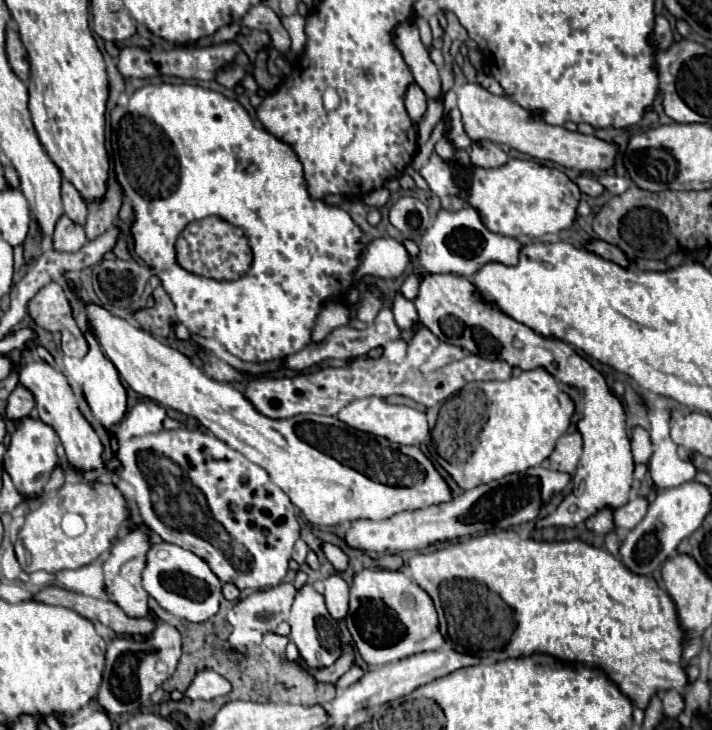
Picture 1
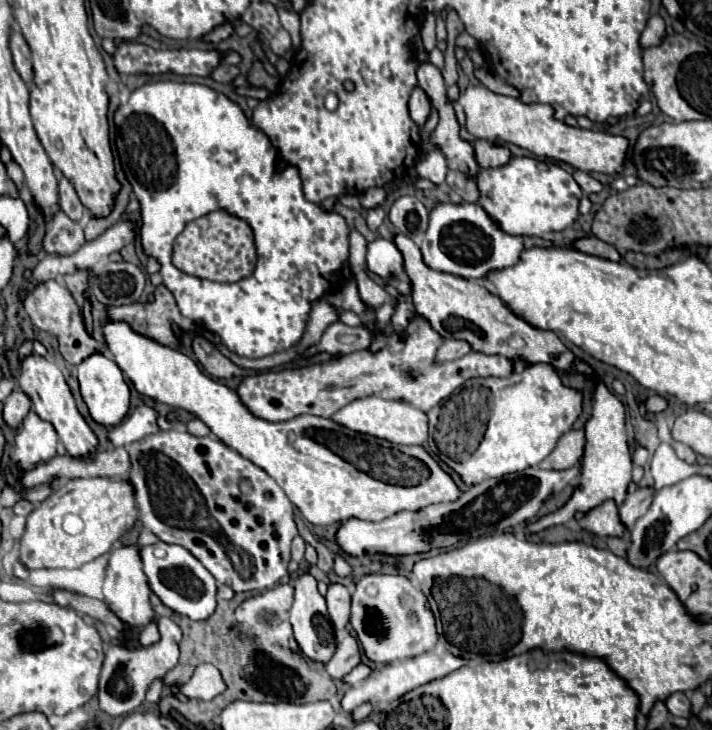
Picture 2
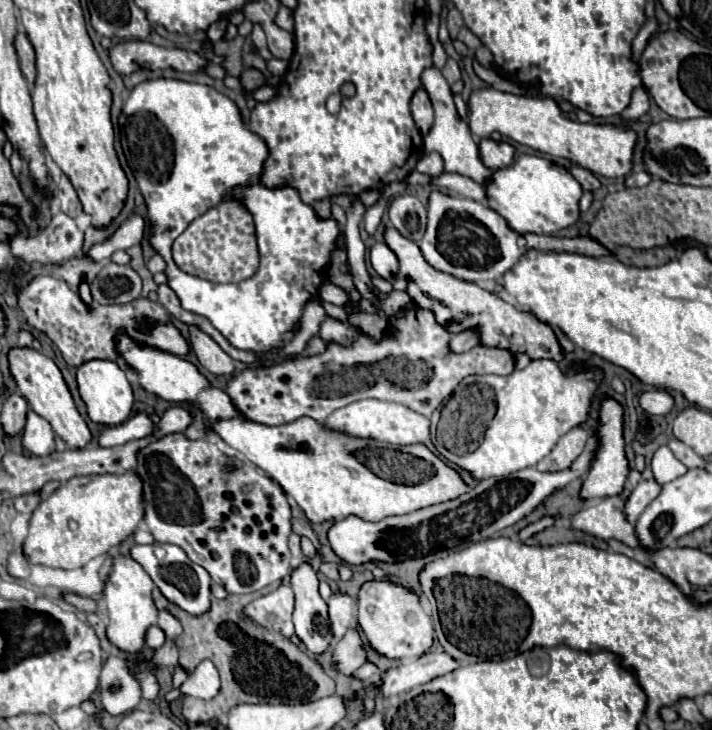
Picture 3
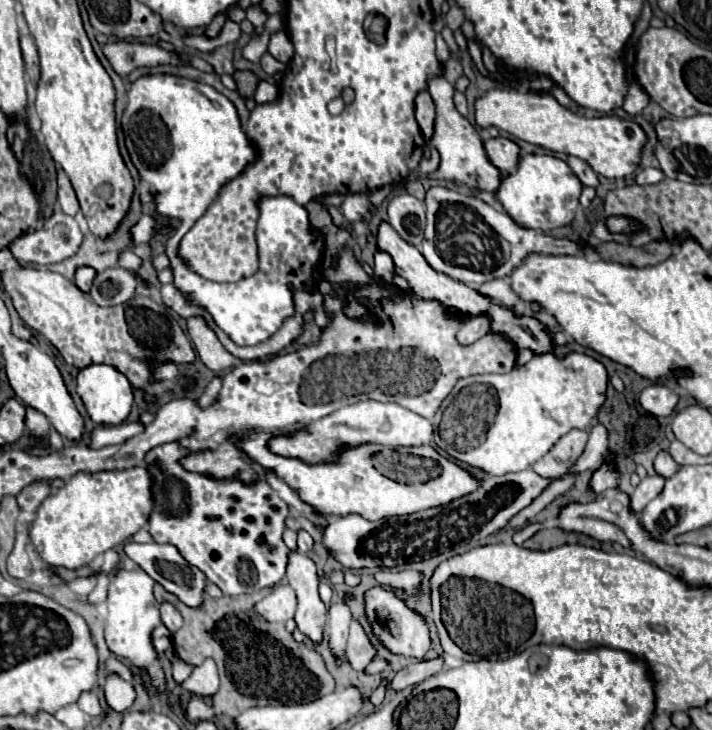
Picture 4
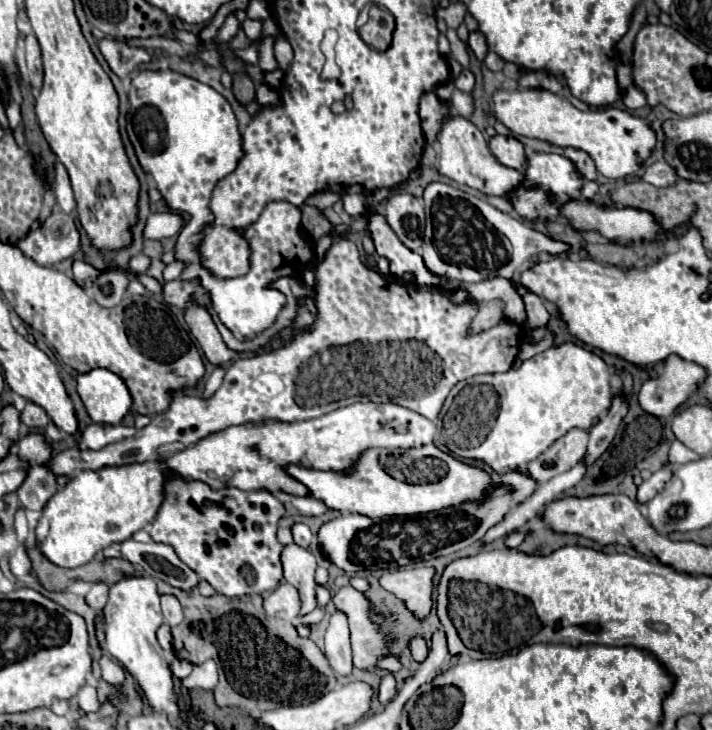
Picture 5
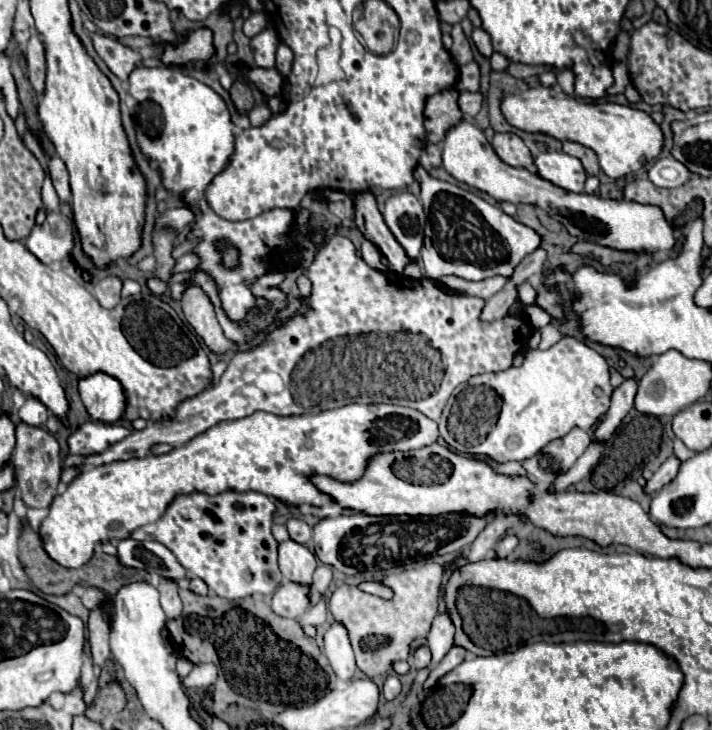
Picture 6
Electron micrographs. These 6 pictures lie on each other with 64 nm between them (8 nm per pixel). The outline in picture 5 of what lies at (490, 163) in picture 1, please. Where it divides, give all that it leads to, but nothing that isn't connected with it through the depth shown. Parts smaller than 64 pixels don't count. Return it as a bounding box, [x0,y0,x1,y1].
[490,136,526,170]

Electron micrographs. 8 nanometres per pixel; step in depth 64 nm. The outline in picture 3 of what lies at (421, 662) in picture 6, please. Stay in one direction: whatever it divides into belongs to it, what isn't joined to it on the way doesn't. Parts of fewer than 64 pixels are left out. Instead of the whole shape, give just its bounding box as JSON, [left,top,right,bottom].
[358,580,434,658]

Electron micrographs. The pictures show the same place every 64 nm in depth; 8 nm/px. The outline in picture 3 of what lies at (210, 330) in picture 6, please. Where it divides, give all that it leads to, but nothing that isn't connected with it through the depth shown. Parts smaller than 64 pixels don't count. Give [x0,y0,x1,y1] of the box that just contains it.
[190,326,246,376]

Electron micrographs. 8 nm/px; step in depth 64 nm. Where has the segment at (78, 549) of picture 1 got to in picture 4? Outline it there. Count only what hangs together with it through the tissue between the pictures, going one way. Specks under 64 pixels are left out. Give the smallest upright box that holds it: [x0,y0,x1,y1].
[30,466,152,568]

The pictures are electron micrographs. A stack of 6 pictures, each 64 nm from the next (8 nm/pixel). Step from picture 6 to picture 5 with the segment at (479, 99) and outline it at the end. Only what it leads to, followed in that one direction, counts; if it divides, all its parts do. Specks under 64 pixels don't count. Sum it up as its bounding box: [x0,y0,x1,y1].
[452,90,474,118]

